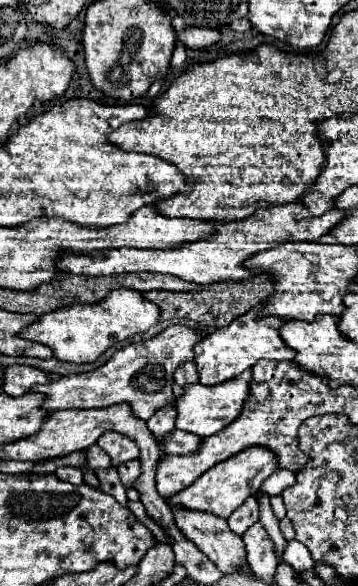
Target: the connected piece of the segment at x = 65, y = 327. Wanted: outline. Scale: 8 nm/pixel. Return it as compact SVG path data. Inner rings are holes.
M131 288L113 290L103 302L97 304L79 304L61 308L49 314L39 316L37 322L23 328L23 338L47 344L55 350L55 358L65 362L95 362L111 346L129 340L135 334L147 332L159 322L159 308L153 302L147 302L141 292Z

